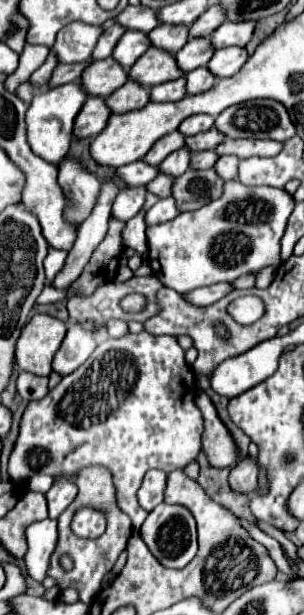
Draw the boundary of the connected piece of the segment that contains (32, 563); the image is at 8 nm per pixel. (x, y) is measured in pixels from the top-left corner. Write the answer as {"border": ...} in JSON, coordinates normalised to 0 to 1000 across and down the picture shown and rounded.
{"border":[[[151,842],[138,849],[99,852],[86,859],[92,875],[92,898],[79,904],[86,933],[125,946],[158,937],[164,904],[191,885],[191,846]]]}

